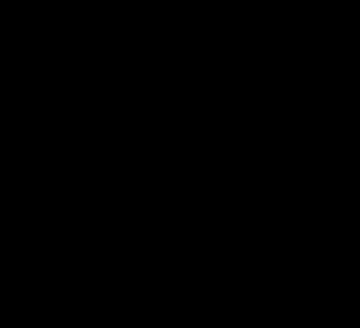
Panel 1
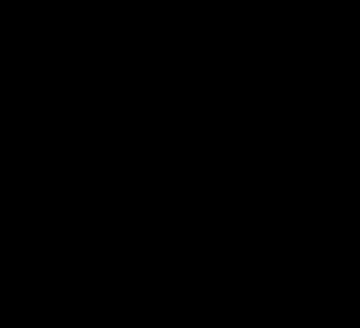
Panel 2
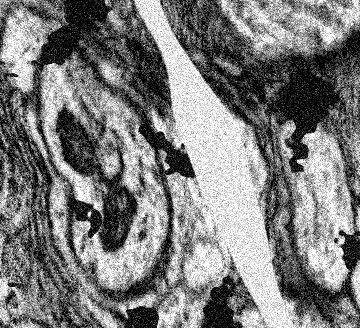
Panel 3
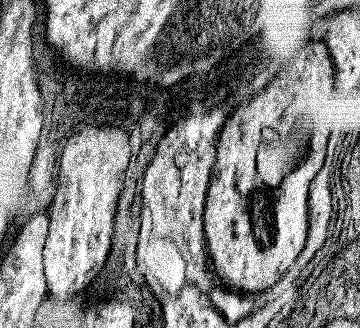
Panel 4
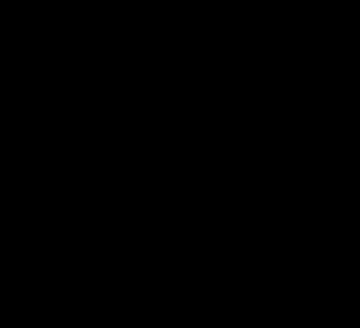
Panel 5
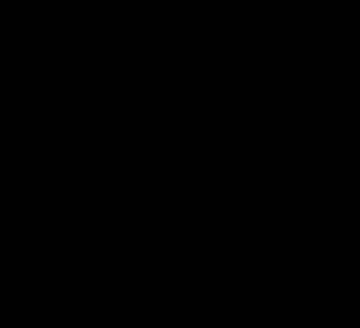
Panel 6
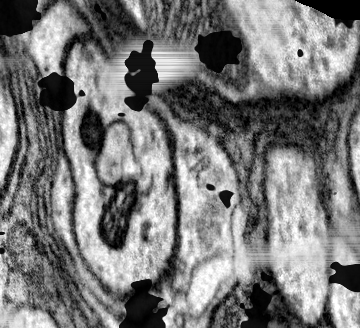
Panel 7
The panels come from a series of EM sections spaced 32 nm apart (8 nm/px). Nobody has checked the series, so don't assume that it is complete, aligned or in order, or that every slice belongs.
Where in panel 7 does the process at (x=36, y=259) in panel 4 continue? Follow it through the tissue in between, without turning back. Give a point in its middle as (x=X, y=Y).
(x=353, y=311)

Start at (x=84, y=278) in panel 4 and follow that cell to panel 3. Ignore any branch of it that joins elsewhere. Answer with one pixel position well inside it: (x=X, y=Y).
(x=313, y=162)

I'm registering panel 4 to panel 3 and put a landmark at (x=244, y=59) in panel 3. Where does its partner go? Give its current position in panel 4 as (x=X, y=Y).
(x=155, y=65)

